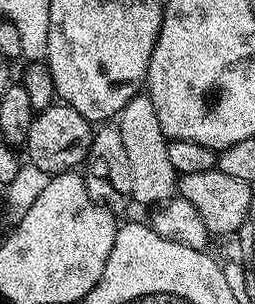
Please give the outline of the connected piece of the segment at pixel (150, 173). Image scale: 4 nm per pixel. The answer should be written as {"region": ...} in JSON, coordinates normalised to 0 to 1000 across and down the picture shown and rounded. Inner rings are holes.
{"region":[[[549,313],[510,332],[463,375],[459,408],[475,457],[490,470],[490,500],[506,507],[514,566],[514,661],[545,674],[620,681],[682,651],[694,635],[694,566],[671,533],[671,503],[655,493],[663,457],[631,431],[631,401],[616,395],[616,365],[588,319]]]}

